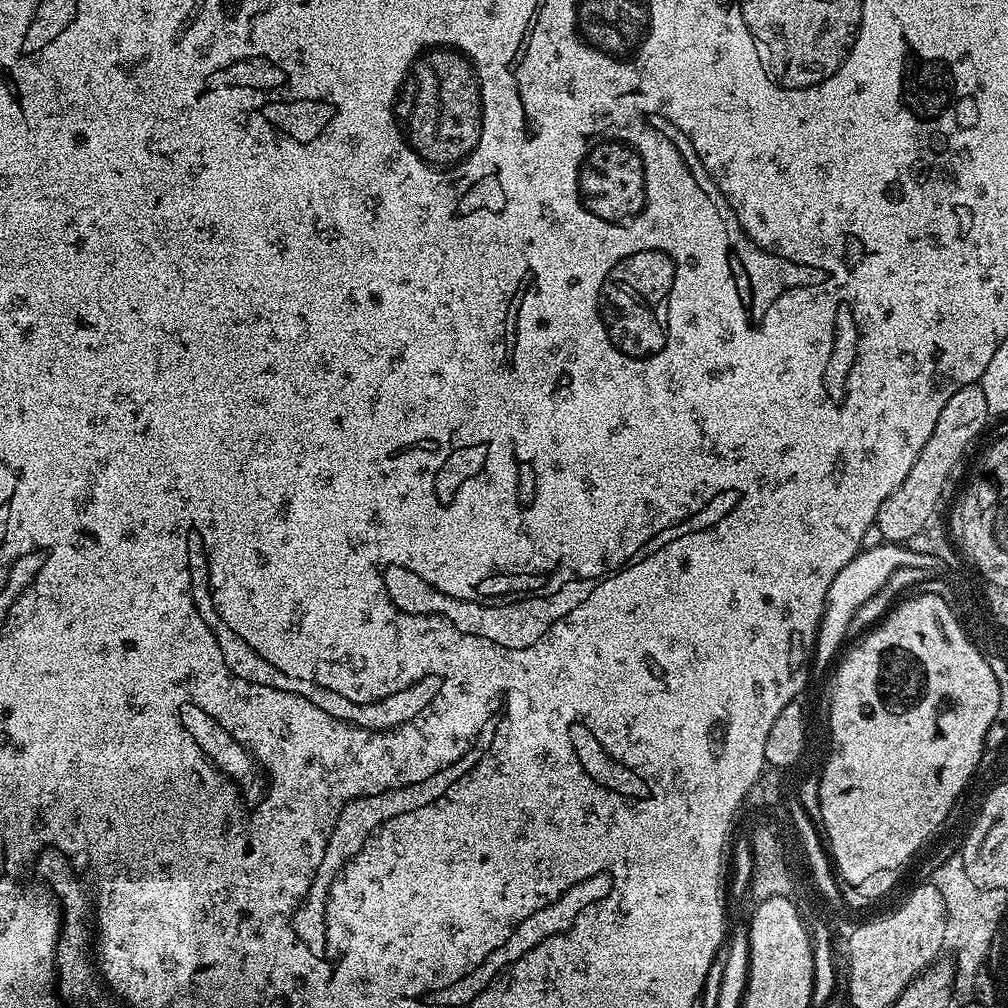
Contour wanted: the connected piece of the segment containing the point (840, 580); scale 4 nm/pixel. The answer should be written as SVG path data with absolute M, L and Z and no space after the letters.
M882 543L873 549L861 550L842 570L838 570L838 578L830 582L828 599L824 602L823 618L821 626L830 626L830 655L834 659L839 655L842 644L851 631L851 620L858 608L864 602L874 599L876 595L886 586L890 577L896 570L902 567L937 567L938 560L928 552L919 552L916 546L905 546L904 544Z

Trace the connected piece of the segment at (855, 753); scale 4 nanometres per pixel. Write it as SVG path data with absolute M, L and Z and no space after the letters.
M924 592L921 596L909 595L901 599L875 627L863 637L861 644L856 644L848 653L843 653L840 665L837 663L836 681L832 684L832 701L828 704L828 732L832 735L832 753L824 764L820 777L819 823L826 837L826 848L831 859L844 868L848 880L860 880L876 868L904 868L907 860L935 834L940 823L948 816L948 811L956 804L956 799L964 792L964 787L972 780L980 756L985 755L984 743L987 730L999 714L998 678L990 670L990 662L983 653L977 651L976 645L967 634L962 635L956 629L956 623L950 622L948 609L953 606L947 599Z

